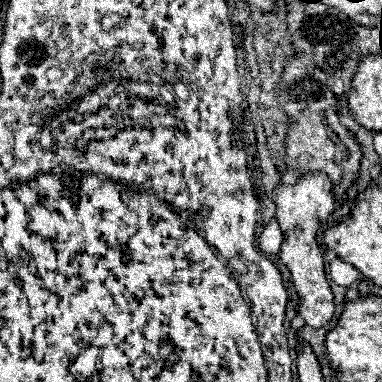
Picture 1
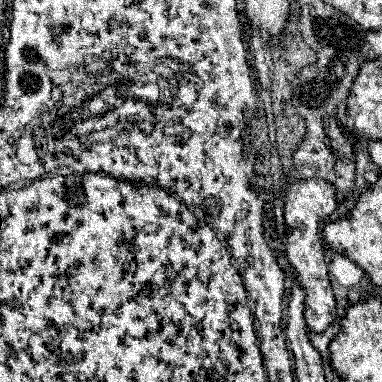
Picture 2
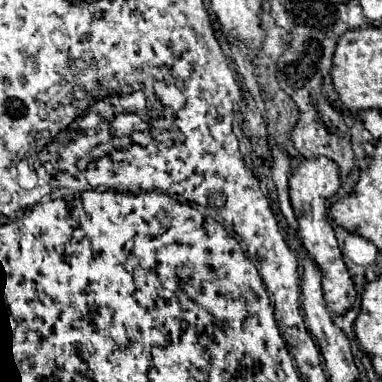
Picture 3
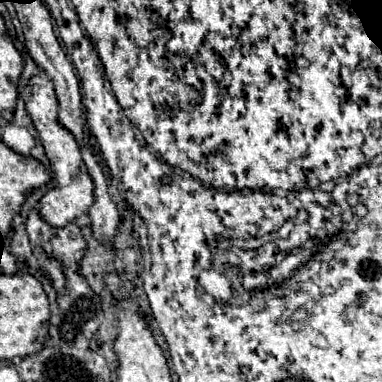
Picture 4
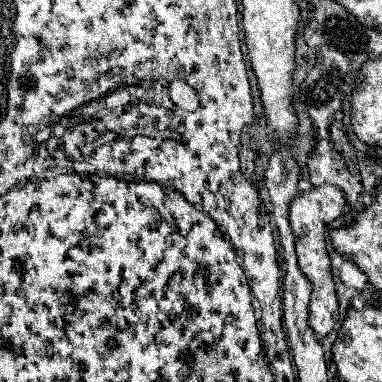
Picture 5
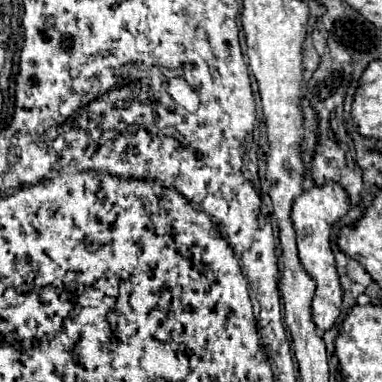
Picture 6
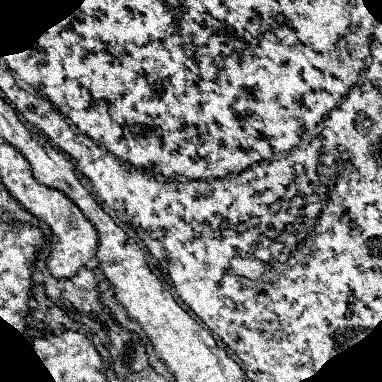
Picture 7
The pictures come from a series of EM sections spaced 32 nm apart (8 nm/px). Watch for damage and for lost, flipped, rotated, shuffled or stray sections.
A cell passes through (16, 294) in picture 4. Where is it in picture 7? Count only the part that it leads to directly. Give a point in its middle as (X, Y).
(66, 371)

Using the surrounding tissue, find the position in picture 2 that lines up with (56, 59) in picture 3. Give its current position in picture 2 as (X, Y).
(82, 39)

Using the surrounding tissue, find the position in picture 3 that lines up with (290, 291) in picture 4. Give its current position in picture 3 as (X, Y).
(94, 90)

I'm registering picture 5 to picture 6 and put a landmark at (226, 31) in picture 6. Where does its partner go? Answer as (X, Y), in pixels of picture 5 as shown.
(228, 32)

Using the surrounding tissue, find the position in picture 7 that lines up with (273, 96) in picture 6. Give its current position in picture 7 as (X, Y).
(171, 316)

